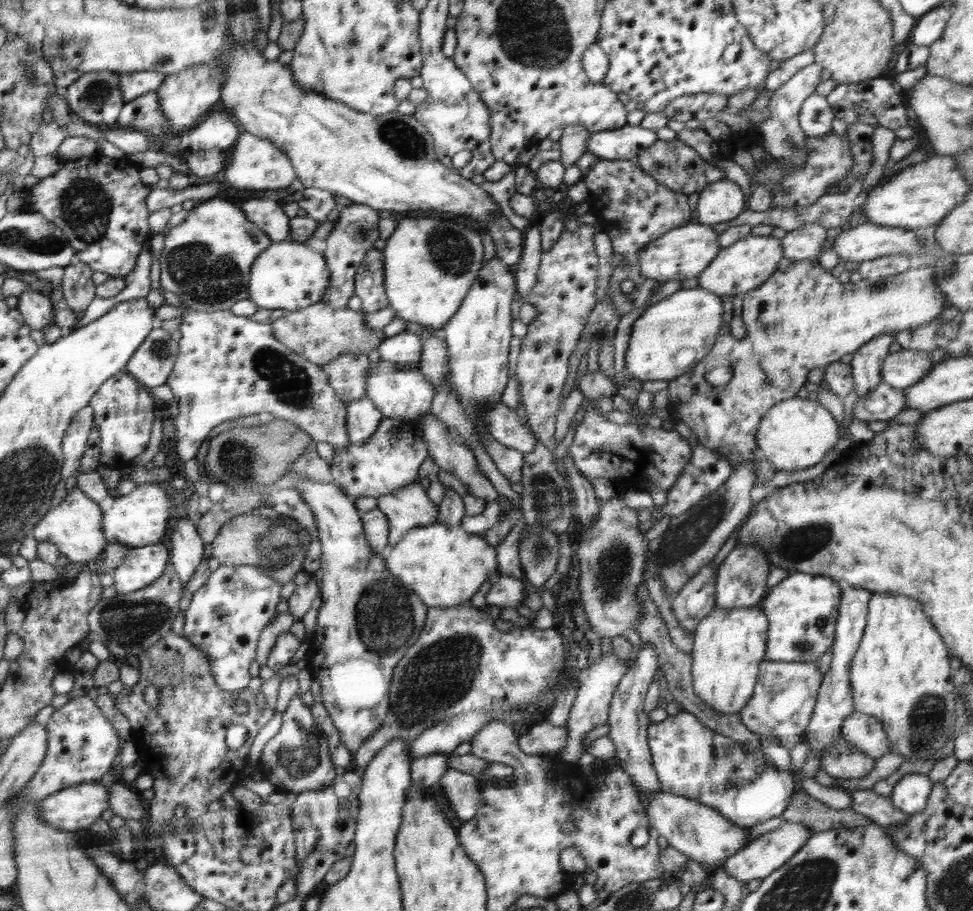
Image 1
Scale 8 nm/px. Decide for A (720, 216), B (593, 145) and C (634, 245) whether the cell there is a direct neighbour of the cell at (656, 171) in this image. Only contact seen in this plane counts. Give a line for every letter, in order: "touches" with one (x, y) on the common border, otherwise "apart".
A: touches (711, 183)
B: touches (645, 148)
C: touches (656, 179)

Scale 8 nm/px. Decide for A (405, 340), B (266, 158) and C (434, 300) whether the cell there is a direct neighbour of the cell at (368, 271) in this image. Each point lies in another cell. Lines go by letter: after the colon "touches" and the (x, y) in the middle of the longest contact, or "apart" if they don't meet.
A: apart
B: apart
C: touches (383, 277)

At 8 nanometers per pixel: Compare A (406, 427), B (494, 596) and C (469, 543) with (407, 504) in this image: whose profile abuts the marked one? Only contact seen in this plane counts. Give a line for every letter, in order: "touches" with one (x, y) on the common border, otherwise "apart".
A: touches (398, 488)
B: apart
C: touches (409, 531)

